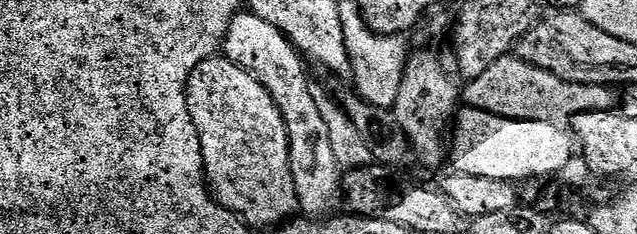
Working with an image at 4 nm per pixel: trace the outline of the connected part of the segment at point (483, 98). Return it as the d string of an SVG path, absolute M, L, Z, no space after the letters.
M512 57L497 59L463 87L462 96L467 105L506 119L530 120L551 119L552 113L558 111L577 114L611 111L615 107L613 94L604 86L572 82L572 79L559 76L527 59Z

